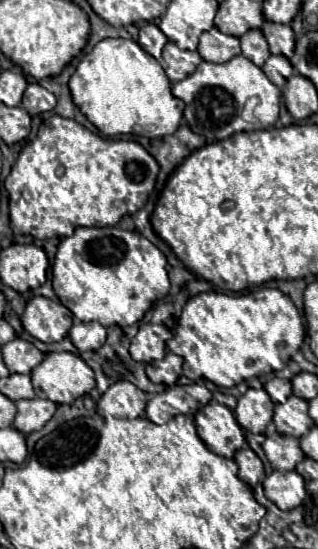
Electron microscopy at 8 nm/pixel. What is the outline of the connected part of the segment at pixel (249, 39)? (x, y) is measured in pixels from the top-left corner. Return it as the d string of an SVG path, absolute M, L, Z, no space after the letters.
M252 29L252 31L244 33L240 37L240 47L242 47L242 55L248 57L258 67L262 67L266 63L266 59L270 57L268 41L260 29Z

